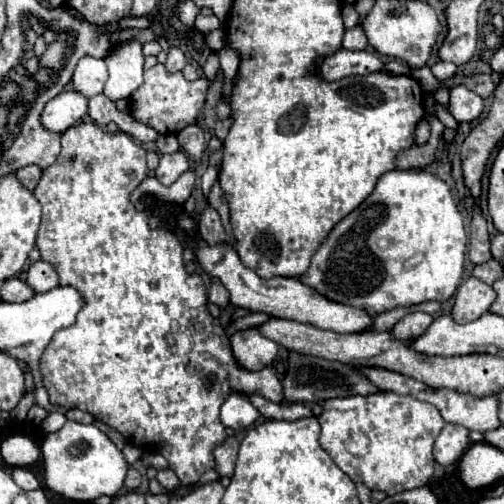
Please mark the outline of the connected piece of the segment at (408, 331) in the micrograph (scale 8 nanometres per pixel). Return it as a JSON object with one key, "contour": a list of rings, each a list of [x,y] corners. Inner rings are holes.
{"contour":[[[410,312],[402,320],[396,322],[396,326],[392,328],[392,334],[400,342],[410,342],[410,340],[418,338],[420,334],[424,334],[424,330],[432,324],[432,320],[434,318],[426,312]]]}

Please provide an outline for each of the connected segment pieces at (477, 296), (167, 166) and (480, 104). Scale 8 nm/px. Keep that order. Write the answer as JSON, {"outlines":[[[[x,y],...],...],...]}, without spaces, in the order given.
{"outlines":[[[[470,276],[464,284],[458,286],[454,308],[452,308],[454,322],[466,324],[466,322],[480,318],[482,314],[488,312],[494,298],[496,298],[496,294],[494,294],[492,286]]],[[[174,152],[174,154],[162,154],[160,164],[156,168],[156,178],[164,184],[170,186],[178,180],[182,172],[188,170],[188,156],[184,152]]],[[[456,86],[450,90],[450,114],[458,122],[474,122],[484,110],[484,100],[468,90],[466,86]]]]}

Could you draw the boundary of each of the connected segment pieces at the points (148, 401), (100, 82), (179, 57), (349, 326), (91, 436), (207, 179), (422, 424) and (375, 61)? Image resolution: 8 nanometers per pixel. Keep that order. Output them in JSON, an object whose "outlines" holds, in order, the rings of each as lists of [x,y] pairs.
{"outlines":[[[[80,122],[76,126],[70,126],[66,132],[62,132],[62,152],[60,152],[58,160],[44,170],[40,182],[34,190],[36,198],[42,204],[42,224],[38,230],[36,246],[42,254],[42,260],[50,262],[56,268],[60,286],[76,288],[84,298],[84,306],[80,308],[76,322],[68,328],[58,330],[54,334],[54,338],[50,340],[48,348],[44,350],[44,364],[40,364],[40,372],[42,372],[44,386],[48,390],[50,402],[54,406],[80,408],[84,412],[90,412],[96,420],[102,420],[104,424],[118,430],[130,444],[134,444],[138,448],[148,448],[148,450],[160,452],[170,462],[170,468],[176,472],[176,476],[180,478],[182,484],[194,484],[208,468],[214,466],[212,450],[214,450],[214,446],[222,444],[226,438],[226,428],[218,420],[218,408],[222,406],[226,396],[232,392],[244,392],[244,394],[260,394],[272,402],[282,402],[282,386],[280,386],[280,380],[278,380],[272,366],[266,366],[262,370],[246,370],[246,368],[238,366],[238,362],[232,354],[232,348],[230,348],[230,340],[228,340],[220,320],[214,318],[206,306],[208,300],[206,300],[206,286],[204,286],[202,276],[188,274],[184,268],[180,240],[168,230],[166,224],[160,224],[156,230],[152,230],[148,226],[150,214],[138,212],[134,208],[134,204],[130,202],[130,194],[146,176],[148,176],[146,152],[140,146],[136,146],[128,134],[124,134],[124,132],[108,134],[106,130],[102,130],[94,122]]],[[[84,56],[78,66],[74,68],[74,90],[84,94],[86,98],[92,98],[96,94],[100,94],[104,90],[108,78],[108,70],[102,58],[92,58],[92,56]]],[[[170,48],[170,52],[168,52],[168,60],[166,60],[166,68],[168,68],[170,72],[178,72],[178,70],[184,68],[184,64],[186,64],[184,52],[182,52],[180,48]]],[[[200,240],[196,246],[196,256],[210,278],[222,280],[222,284],[230,292],[230,302],[234,306],[242,306],[252,312],[266,312],[276,318],[296,320],[296,322],[318,326],[322,330],[332,330],[342,334],[362,332],[374,320],[374,316],[366,314],[364,310],[354,310],[352,306],[338,306],[336,302],[326,302],[326,298],[322,298],[320,294],[314,294],[314,290],[310,290],[308,286],[302,286],[298,278],[270,278],[270,280],[260,278],[254,270],[246,268],[240,262],[238,252],[228,242],[218,246],[208,246],[206,242]]],[[[68,420],[58,432],[52,432],[40,445],[44,461],[46,486],[70,500],[96,500],[100,496],[116,496],[128,472],[122,452],[94,424]]],[[[208,166],[208,170],[202,176],[202,192],[204,192],[204,198],[208,198],[208,192],[210,192],[212,184],[216,182],[216,178],[218,178],[218,168]]],[[[384,390],[368,396],[346,396],[346,398],[324,400],[318,422],[322,426],[320,446],[330,454],[334,464],[342,472],[346,472],[354,482],[364,482],[370,490],[382,490],[388,496],[428,484],[428,480],[434,474],[432,444],[446,424],[436,406],[416,400],[414,396],[408,394],[394,394]]],[[[338,50],[336,54],[328,56],[320,64],[320,74],[324,80],[340,80],[346,76],[364,76],[384,68],[384,62],[378,54],[370,50]]]]}

